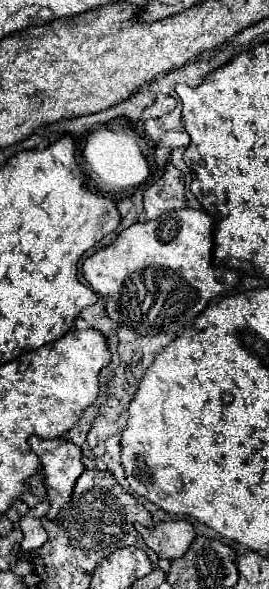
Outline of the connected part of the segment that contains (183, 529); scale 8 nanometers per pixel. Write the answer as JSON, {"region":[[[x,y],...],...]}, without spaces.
{"region":[[[187,520],[159,522],[151,530],[137,524],[137,532],[159,558],[167,560],[181,558],[189,550],[189,544],[195,540],[195,528]]]}

